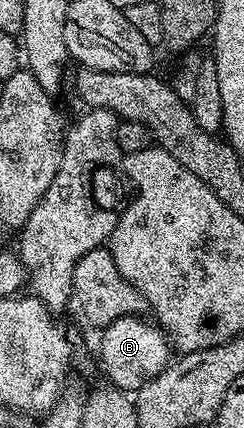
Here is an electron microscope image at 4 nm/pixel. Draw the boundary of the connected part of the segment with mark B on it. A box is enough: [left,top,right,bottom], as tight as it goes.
[99,315,173,394]

